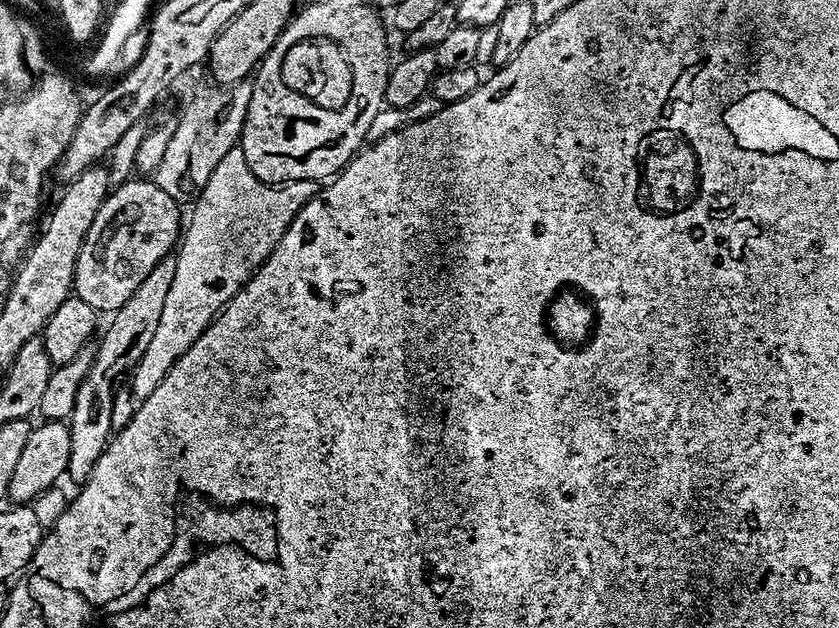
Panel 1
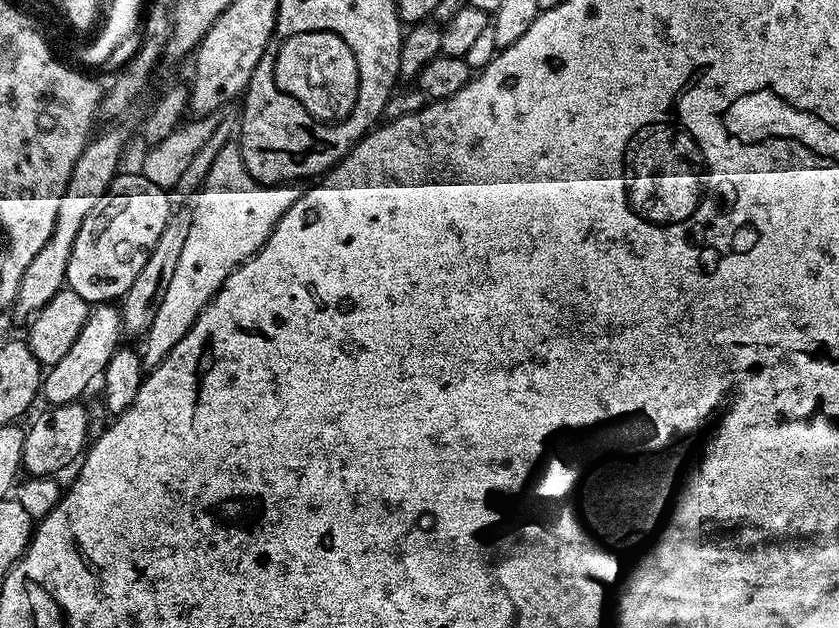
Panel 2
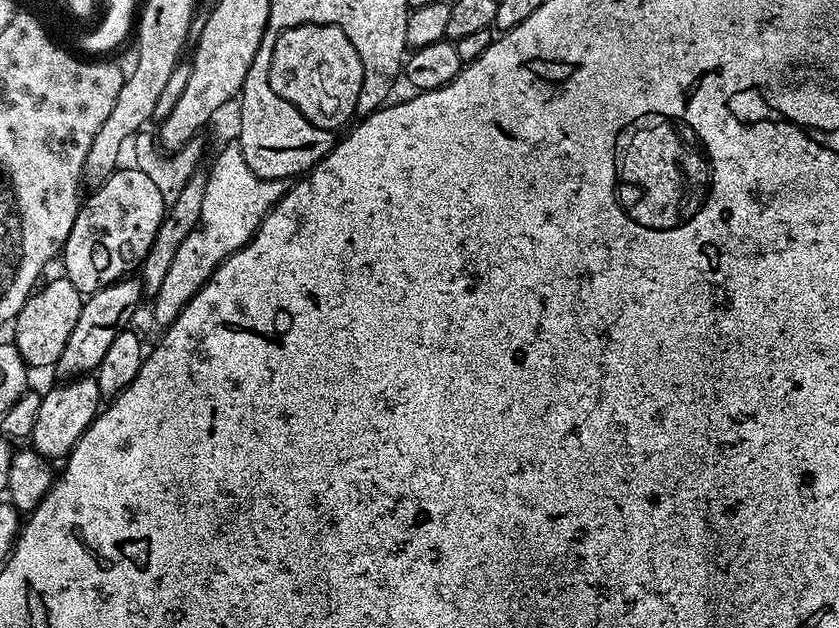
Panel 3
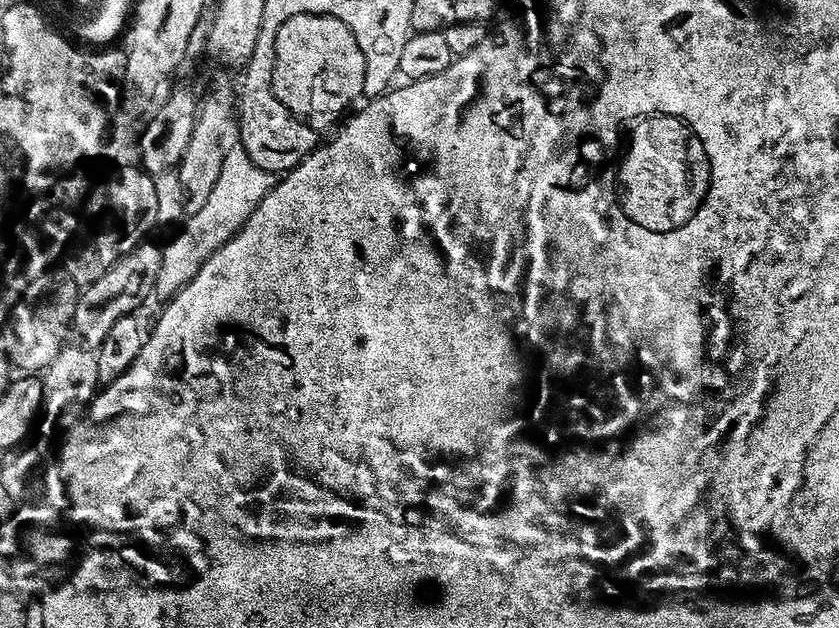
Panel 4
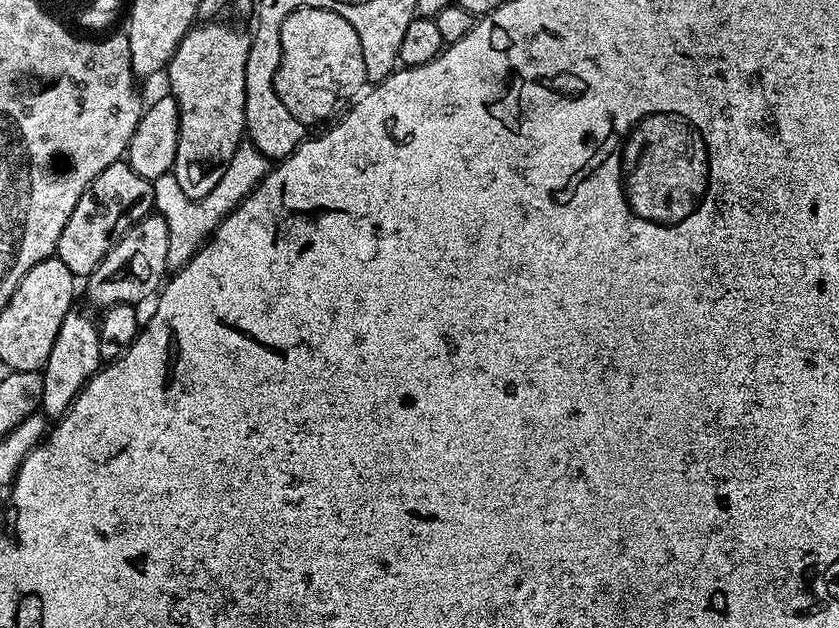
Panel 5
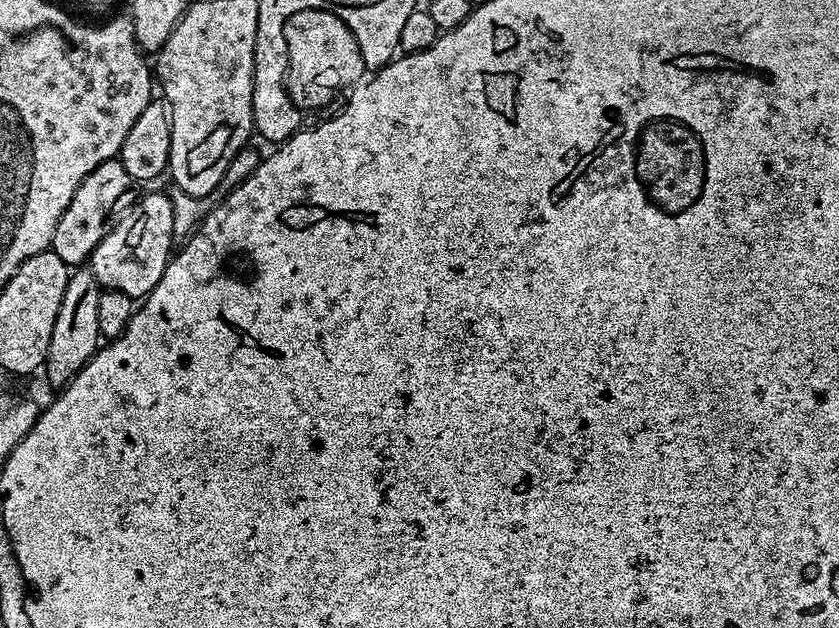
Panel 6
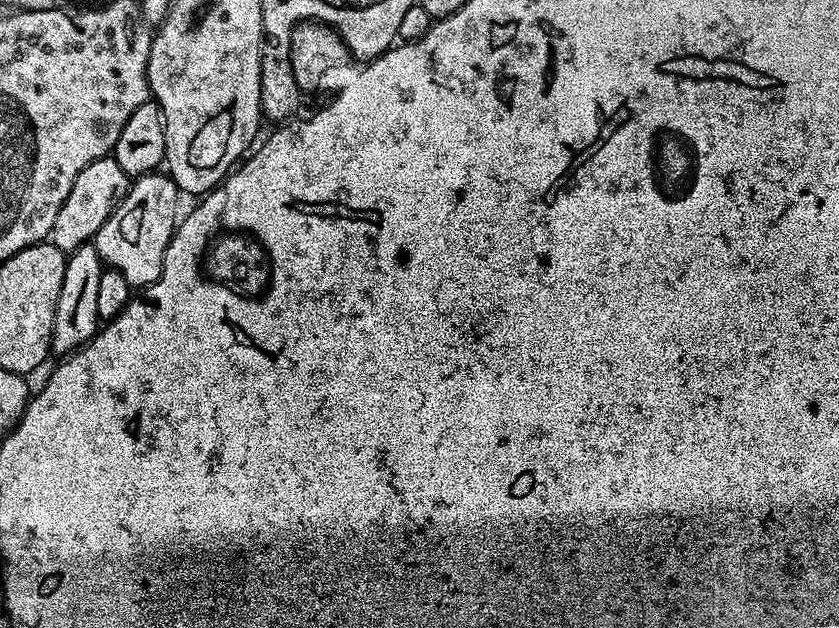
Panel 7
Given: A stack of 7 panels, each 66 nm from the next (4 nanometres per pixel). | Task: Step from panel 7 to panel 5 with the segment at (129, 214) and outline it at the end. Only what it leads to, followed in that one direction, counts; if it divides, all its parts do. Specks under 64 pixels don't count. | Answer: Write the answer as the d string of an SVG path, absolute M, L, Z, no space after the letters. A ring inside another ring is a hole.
M149 214L133 224L122 239L116 241L102 258L102 262L86 277L88 300L98 310L112 308L116 304L139 305L139 300L155 297L166 273L167 226L159 214Z

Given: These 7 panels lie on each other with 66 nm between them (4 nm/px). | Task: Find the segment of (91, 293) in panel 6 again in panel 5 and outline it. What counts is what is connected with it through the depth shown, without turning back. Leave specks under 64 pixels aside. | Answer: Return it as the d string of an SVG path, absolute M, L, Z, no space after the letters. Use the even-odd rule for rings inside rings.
M73 310L62 318L62 327L58 329L58 338L54 338L54 347L50 350L50 358L46 358L42 369L42 396L39 407L45 417L59 418L67 412L74 398L84 389L84 383L100 371L102 361L99 356L99 332L97 321L84 312Z

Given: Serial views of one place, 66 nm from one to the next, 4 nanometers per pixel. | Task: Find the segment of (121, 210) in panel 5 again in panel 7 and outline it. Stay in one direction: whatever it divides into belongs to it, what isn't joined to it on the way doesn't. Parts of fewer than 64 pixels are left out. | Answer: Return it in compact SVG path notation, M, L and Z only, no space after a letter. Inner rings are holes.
M109 154L90 162L90 166L86 166L86 170L74 178L74 186L70 186L70 194L66 194L66 202L62 202L58 218L54 218L50 243L65 254L71 254L75 248L89 243L108 221L112 211L124 201L129 187L130 178L126 170L118 166L115 155Z

